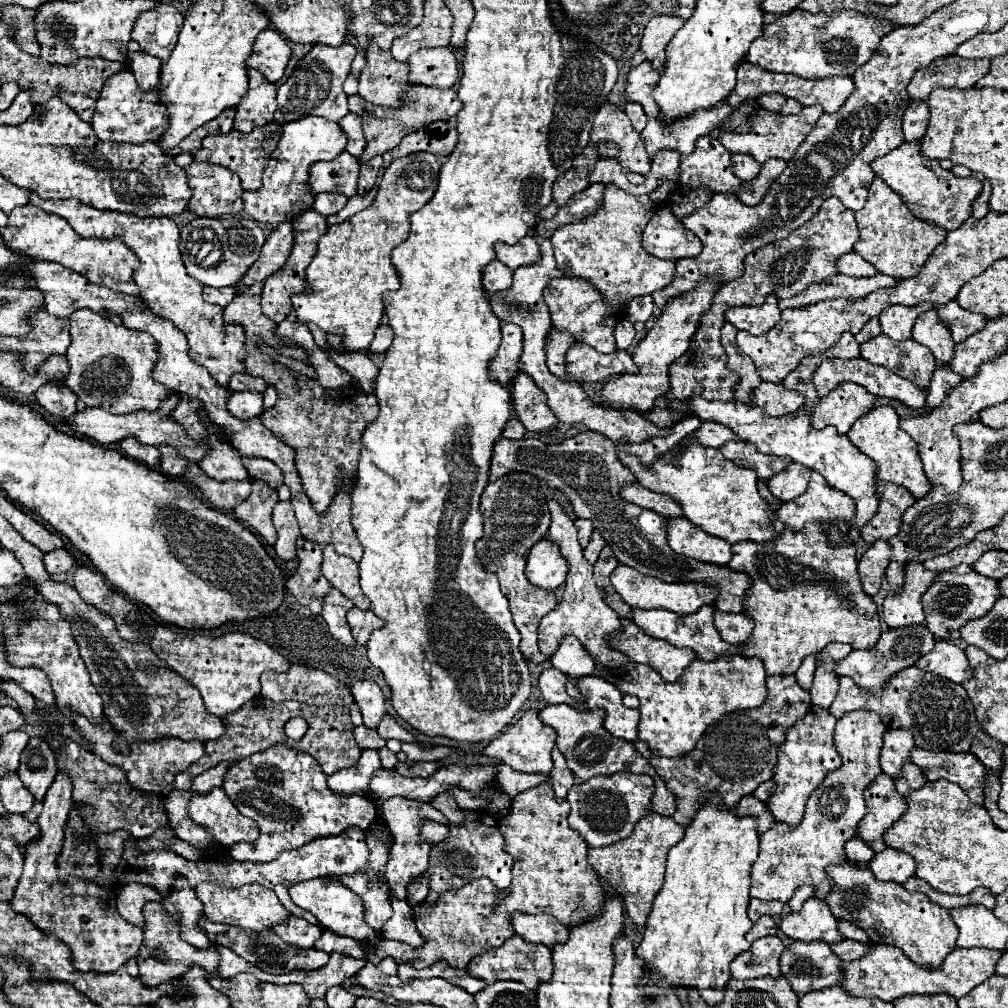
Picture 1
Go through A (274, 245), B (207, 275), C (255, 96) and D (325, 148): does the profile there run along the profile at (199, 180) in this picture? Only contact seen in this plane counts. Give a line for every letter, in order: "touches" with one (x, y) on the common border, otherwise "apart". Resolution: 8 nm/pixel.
A: apart
B: touches (217, 217)
C: apart
D: touches (242, 201)

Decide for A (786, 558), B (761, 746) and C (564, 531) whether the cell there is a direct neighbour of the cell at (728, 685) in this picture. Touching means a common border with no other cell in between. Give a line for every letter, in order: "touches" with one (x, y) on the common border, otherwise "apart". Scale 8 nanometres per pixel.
A: touches (759, 659)
B: touches (706, 727)
C: touches (616, 668)

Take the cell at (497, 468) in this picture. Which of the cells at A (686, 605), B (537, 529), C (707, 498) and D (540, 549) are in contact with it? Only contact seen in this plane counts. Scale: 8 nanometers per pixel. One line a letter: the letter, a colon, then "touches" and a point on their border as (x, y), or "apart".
A: touches (673, 582)
B: touches (523, 471)
C: touches (641, 460)
D: apart

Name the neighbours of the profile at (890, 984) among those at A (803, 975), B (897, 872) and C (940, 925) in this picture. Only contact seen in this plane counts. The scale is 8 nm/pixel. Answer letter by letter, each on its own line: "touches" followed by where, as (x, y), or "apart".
A: touches (841, 973)
B: apart
C: touches (919, 964)

